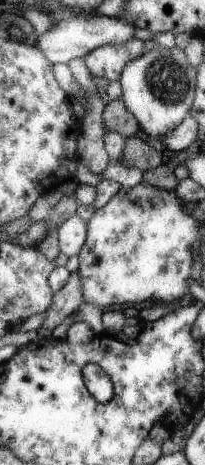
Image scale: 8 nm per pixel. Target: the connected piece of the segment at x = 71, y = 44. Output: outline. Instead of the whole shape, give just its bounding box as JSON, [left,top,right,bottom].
[24,16,136,64]

